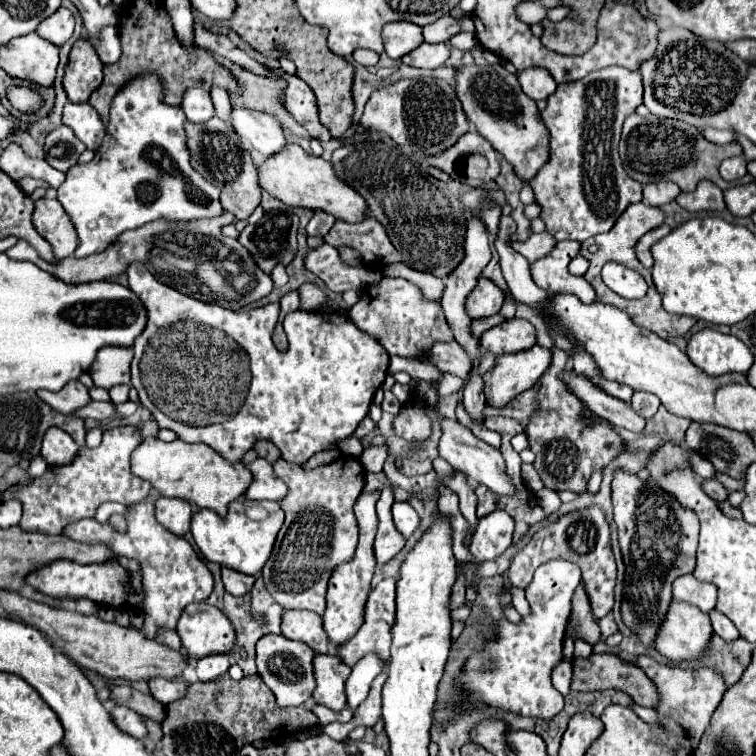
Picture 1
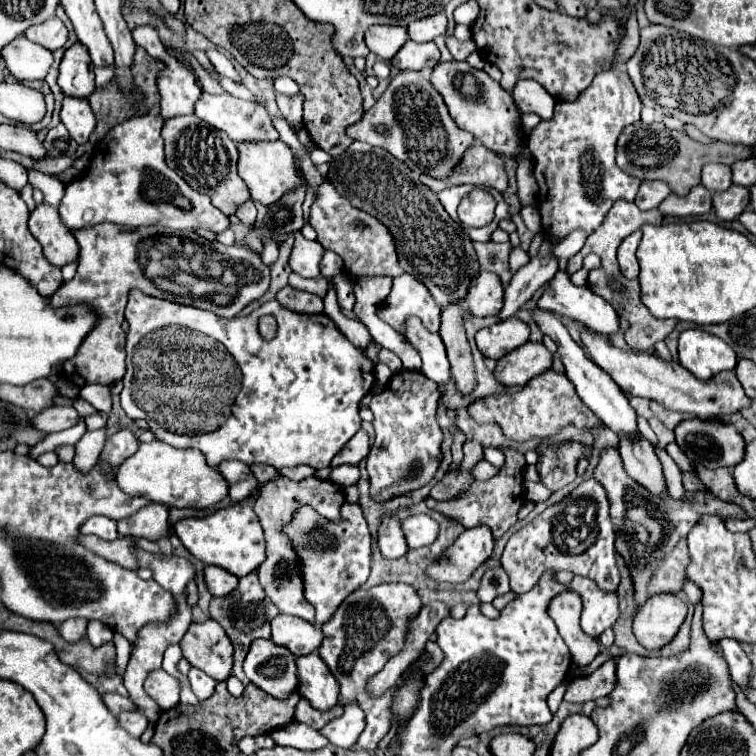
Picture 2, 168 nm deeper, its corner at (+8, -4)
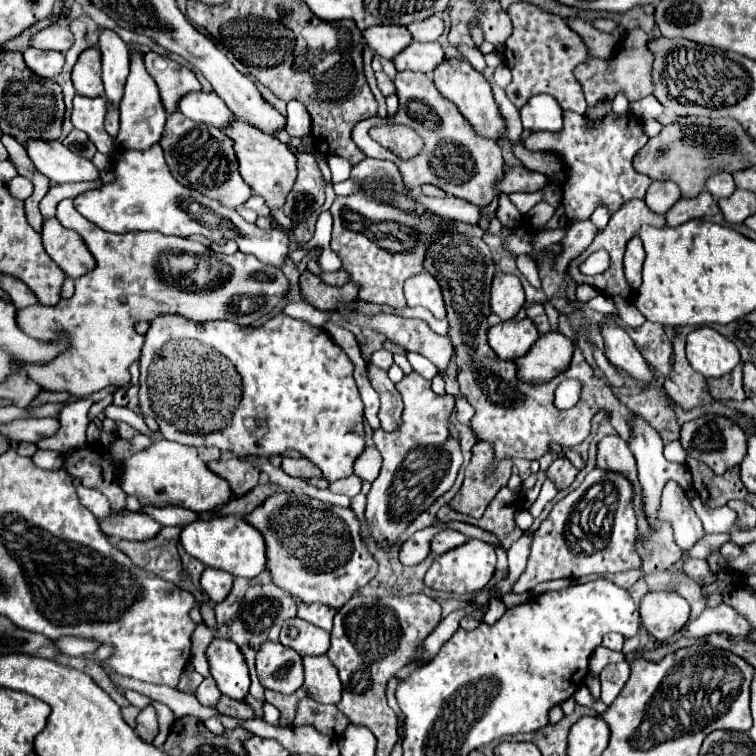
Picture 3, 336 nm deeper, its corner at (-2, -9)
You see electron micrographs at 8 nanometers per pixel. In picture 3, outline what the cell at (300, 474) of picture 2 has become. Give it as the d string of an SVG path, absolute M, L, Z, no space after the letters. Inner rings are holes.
M284 457L282 459L282 469L290 475L290 477L298 477L298 471L320 471L314 463L310 463L308 459L292 459L292 457Z

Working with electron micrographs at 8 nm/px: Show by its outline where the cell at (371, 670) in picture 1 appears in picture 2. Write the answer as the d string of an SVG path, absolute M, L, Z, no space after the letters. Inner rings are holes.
M348 704L344 706L344 714L340 718L334 718L319 732L328 738L330 744L348 750L356 744L362 730L364 730L364 712L356 704Z

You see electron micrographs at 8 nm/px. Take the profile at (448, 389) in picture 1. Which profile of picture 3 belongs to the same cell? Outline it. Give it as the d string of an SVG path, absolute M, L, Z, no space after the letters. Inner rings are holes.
M414 371L404 375L404 379L396 383L396 389L404 401L402 425L396 431L374 431L374 445L382 453L384 463L380 475L372 483L366 505L370 531L382 545L396 541L412 519L446 493L454 485L462 465L460 445L448 429L448 419L454 411L456 399L448 393L436 395L430 389L430 381Z

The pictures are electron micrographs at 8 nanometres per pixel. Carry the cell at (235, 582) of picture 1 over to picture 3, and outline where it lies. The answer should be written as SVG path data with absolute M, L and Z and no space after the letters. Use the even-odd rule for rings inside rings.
M204 569L202 579L200 579L202 591L208 595L212 603L220 603L222 599L226 599L226 595L232 589L232 583L234 583L234 577L218 569Z

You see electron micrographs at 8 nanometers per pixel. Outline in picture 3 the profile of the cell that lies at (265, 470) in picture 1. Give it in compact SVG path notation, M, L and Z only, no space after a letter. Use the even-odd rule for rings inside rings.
M226 459L226 461L210 461L208 467L216 473L222 475L222 479L226 479L232 487L232 493L236 497L246 495L248 491L252 491L258 485L258 477L260 477L260 469L250 463L250 461L242 461L242 459Z

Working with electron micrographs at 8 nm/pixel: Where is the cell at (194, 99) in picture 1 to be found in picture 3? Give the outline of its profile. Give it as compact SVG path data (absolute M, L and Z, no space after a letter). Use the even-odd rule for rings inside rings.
M148 51L144 55L144 63L146 63L148 73L152 75L152 79L156 81L160 89L160 97L168 113L178 111L178 101L182 99L182 95L202 91L202 85L196 79L194 71L190 71L188 67L182 67L170 57Z

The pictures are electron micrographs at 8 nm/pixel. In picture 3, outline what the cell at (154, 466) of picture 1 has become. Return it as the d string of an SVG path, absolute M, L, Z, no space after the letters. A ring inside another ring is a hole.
M166 439L152 443L146 451L124 461L120 471L120 487L124 493L134 495L142 505L178 505L196 513L212 511L232 499L228 481L208 469L196 447L182 447L180 443L170 443Z

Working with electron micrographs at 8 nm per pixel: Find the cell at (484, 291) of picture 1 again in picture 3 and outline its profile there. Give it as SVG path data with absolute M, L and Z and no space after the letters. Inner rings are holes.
M498 273L492 281L492 291L490 291L492 313L496 313L502 321L506 321L512 319L522 305L524 305L524 291L520 279L516 275Z

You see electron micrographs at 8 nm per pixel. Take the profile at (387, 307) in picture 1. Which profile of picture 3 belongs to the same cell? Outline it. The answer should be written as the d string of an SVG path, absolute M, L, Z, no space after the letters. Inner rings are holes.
M426 271L418 273L416 277L410 277L404 283L404 297L408 307L420 305L420 307L426 307L436 319L446 319L440 287L432 275L426 275Z

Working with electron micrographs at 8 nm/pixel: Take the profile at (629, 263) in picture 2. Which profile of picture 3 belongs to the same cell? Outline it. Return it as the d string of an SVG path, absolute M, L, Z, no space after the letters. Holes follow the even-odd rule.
M632 237L624 255L624 273L626 281L638 289L642 285L642 263L644 263L644 247L640 237Z

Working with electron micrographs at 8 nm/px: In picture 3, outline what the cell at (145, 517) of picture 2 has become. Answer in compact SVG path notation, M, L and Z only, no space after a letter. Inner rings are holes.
M126 513L126 515L112 515L100 523L104 533L112 539L126 539L126 541L148 541L158 535L162 525L148 515L142 513Z

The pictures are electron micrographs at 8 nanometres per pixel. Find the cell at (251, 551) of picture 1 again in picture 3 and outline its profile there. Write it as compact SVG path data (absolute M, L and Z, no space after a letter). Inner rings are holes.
M216 517L210 521L194 521L186 525L180 533L180 543L198 561L202 561L206 567L228 571L234 577L252 579L260 575L266 569L266 541L262 533L252 527L244 517Z

